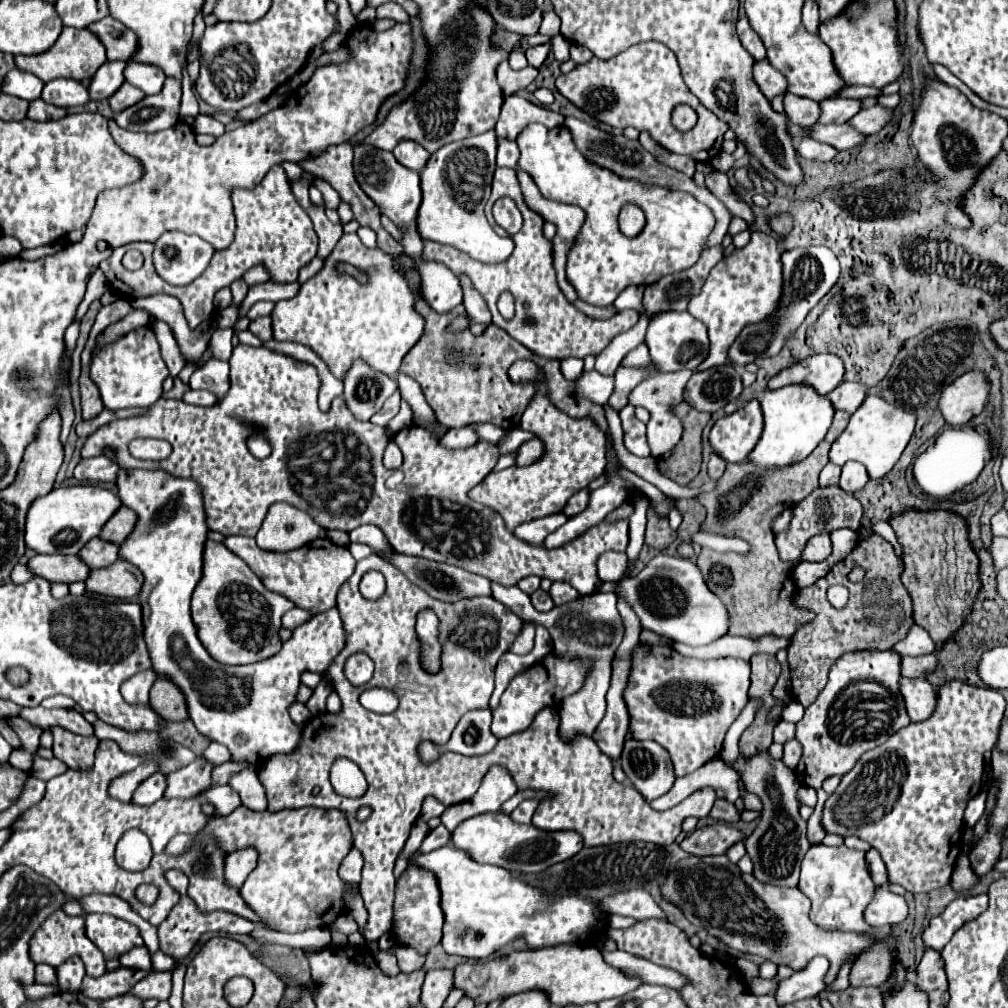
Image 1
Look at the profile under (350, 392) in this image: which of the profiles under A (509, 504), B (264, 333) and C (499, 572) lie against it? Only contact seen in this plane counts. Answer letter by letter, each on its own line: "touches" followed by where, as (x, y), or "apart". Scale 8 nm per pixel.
A: apart
B: apart
C: touches (351, 411)

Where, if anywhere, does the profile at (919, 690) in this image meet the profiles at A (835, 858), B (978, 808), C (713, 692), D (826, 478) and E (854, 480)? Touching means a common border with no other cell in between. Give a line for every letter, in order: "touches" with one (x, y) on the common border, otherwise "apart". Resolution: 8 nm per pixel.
A: apart
B: apart
C: apart
D: apart
E: apart

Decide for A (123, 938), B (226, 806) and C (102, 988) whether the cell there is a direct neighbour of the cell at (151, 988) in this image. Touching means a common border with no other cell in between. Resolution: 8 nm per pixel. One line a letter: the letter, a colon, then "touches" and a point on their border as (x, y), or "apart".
A: apart
B: apart
C: touches (138, 981)

